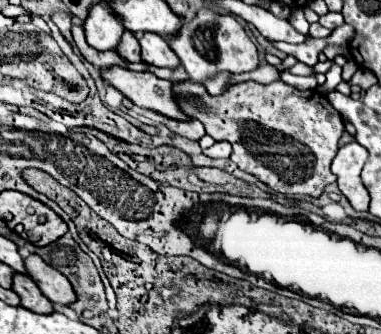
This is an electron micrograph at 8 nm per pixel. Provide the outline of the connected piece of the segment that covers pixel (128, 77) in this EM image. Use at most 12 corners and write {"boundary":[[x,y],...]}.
{"boundary":[[119,66],[101,70],[135,106],[183,116],[171,82]]}

